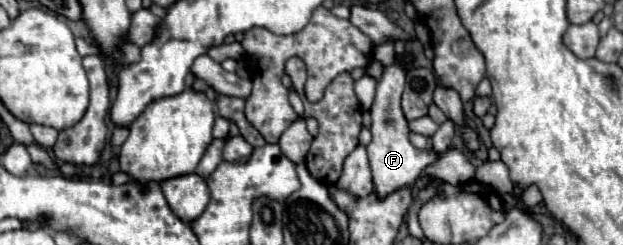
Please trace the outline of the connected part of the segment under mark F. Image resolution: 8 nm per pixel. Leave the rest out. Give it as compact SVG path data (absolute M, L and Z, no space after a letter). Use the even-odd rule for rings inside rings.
M405 51L403 55L395 57L393 65L385 67L383 77L377 83L375 99L373 99L373 105L371 105L373 141L367 145L367 155L369 155L369 163L371 163L371 171L373 171L373 193L379 199L389 197L391 193L395 193L403 187L415 185L421 171L427 165L431 165L433 161L437 161L435 151L421 151L421 149L411 145L407 119L401 111L401 93L403 93L403 85L405 85L405 73L407 73L407 67L411 63L413 63L413 55Z

